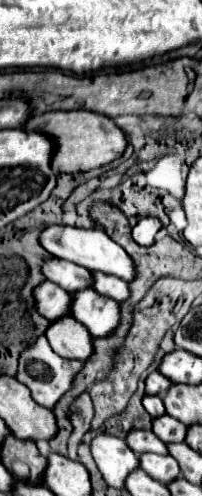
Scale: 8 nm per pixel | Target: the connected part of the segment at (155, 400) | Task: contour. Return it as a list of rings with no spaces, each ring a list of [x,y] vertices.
[[[146,395],[146,397],[142,399],[142,403],[144,403],[144,409],[150,413],[152,419],[156,419],[156,417],[160,417],[160,415],[166,413],[164,403],[162,403],[160,397],[148,397],[148,395]]]

